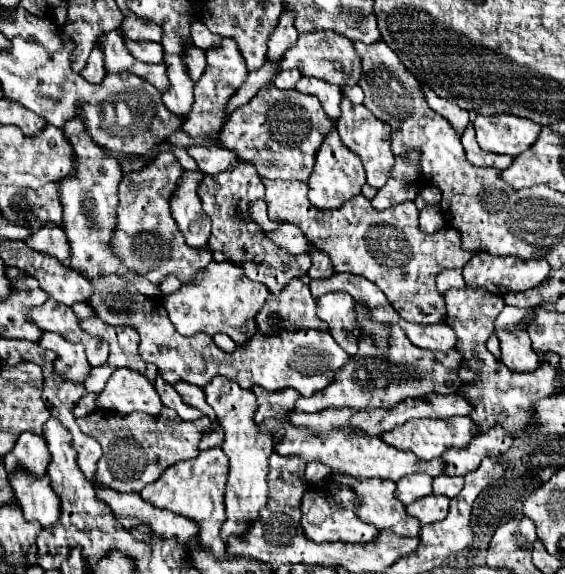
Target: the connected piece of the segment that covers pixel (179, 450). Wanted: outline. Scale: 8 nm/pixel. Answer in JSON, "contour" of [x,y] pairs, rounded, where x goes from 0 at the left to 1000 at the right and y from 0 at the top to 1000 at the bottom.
{"contour":[[[287,711],[280,725],[251,718],[227,725],[205,718],[163,718],[149,728],[135,728],[135,735],[149,756],[163,760],[181,777],[184,787],[166,826],[170,840],[209,857],[248,857],[258,843],[280,836],[294,812],[347,798],[358,749],[372,739],[368,728],[358,728],[358,735],[322,735],[308,714],[301,714],[297,725],[297,711]]]}

